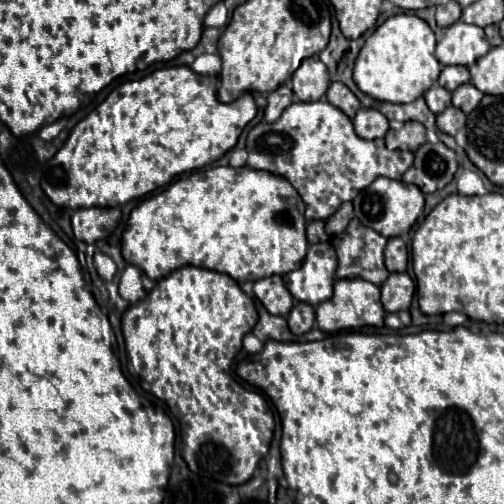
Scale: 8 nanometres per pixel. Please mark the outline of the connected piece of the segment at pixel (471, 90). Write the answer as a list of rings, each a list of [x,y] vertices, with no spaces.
[[[462,84],[452,92],[452,104],[460,108],[464,114],[470,114],[476,108],[476,104],[480,104],[482,96],[484,94],[476,90],[472,84]]]

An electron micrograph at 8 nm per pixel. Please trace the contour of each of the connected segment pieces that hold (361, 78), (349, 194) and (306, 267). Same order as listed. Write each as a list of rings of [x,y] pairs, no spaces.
[[[414,14],[390,16],[362,46],[354,66],[354,82],[364,94],[382,102],[414,102],[432,88],[440,76],[440,62],[434,56],[434,46],[434,32],[424,20]]]
[[[326,100],[316,102],[294,102],[290,104],[280,120],[274,124],[260,122],[256,124],[246,138],[246,150],[248,150],[248,166],[254,170],[266,170],[270,174],[286,178],[300,194],[304,206],[306,206],[306,220],[326,220],[336,212],[336,208],[344,202],[350,202],[358,196],[360,190],[364,190],[372,180],[378,176],[388,176],[392,180],[402,180],[402,174],[412,166],[414,156],[412,152],[402,150],[388,150],[384,146],[384,140],[362,140],[356,136],[354,126],[350,118],[346,118],[336,106],[332,106]]]
[[[320,242],[308,248],[306,260],[298,270],[288,272],[282,278],[296,300],[318,306],[332,296],[334,272],[336,252],[330,242]]]

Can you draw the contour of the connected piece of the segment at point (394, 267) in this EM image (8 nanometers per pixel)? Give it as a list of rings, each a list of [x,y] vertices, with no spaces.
[[[388,238],[388,246],[384,250],[384,262],[388,272],[404,272],[408,266],[408,250],[402,238]]]

